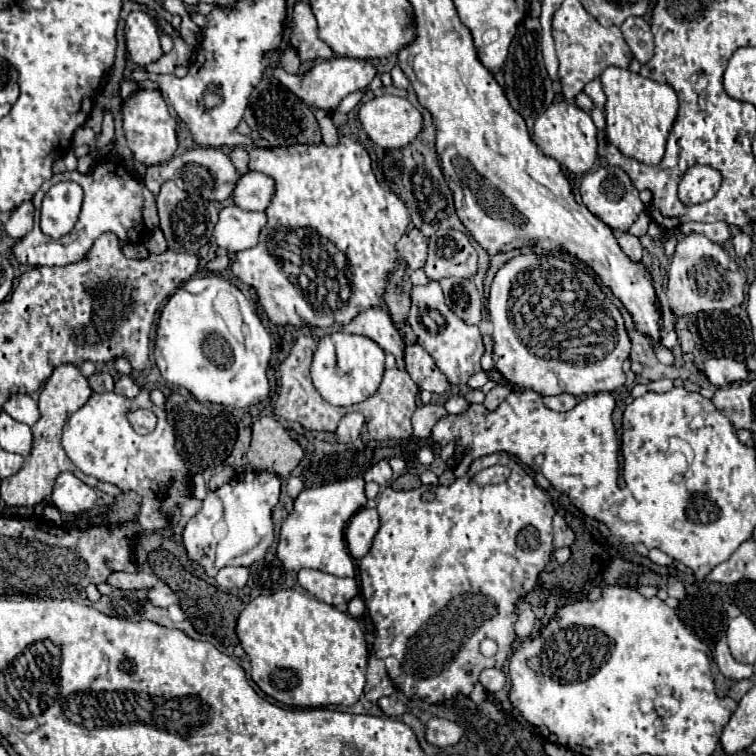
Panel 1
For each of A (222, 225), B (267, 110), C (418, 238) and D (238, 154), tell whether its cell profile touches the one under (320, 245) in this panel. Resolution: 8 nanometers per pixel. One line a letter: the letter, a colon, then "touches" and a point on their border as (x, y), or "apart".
A: touches (258, 236)
B: touches (279, 147)
C: touches (398, 240)
D: touches (248, 159)

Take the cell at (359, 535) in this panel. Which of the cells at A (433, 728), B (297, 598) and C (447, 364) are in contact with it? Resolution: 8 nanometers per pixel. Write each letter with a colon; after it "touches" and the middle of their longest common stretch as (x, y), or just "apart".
A: apart
B: apart
C: apart

